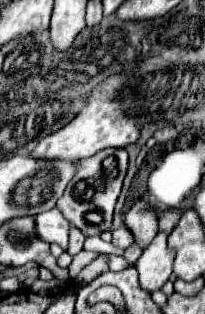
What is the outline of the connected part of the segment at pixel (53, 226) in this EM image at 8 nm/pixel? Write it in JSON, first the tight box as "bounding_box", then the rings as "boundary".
{"bounding_box":[35,209,69,251],"boundary":[[[57,209],[43,211],[35,217],[35,233],[47,243],[57,243],[65,251],[69,249],[69,221]]]}

